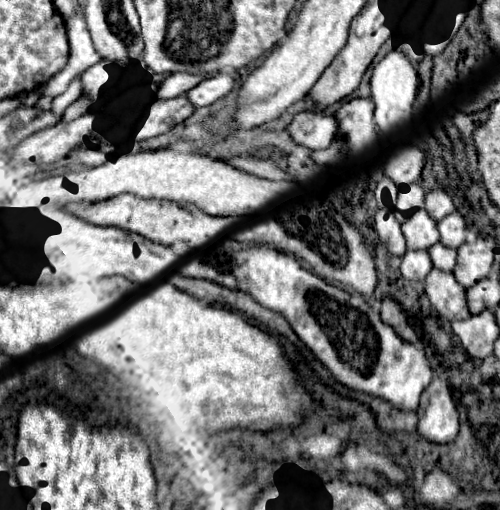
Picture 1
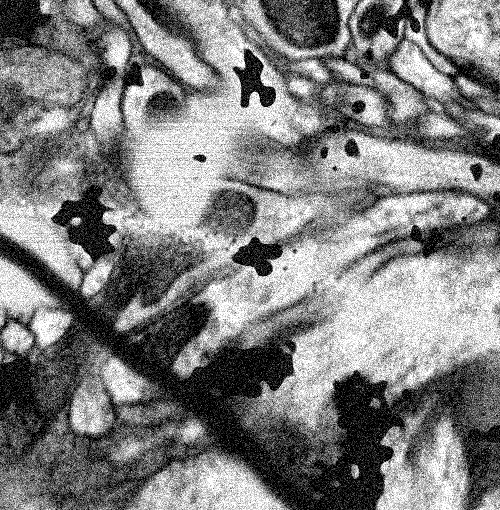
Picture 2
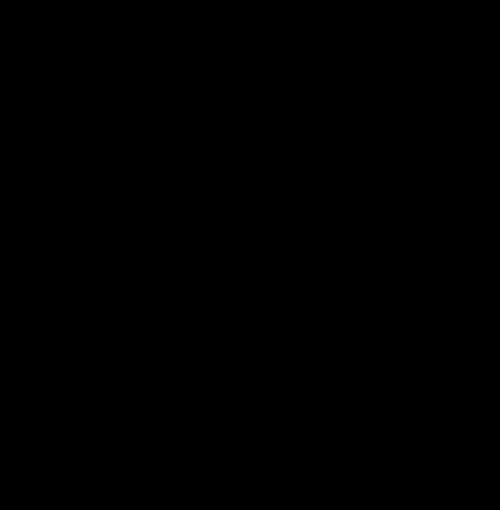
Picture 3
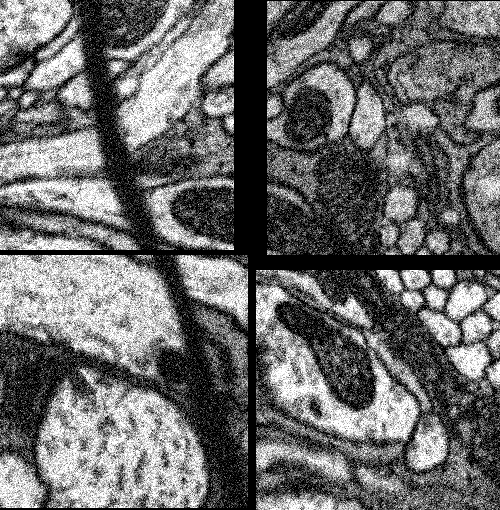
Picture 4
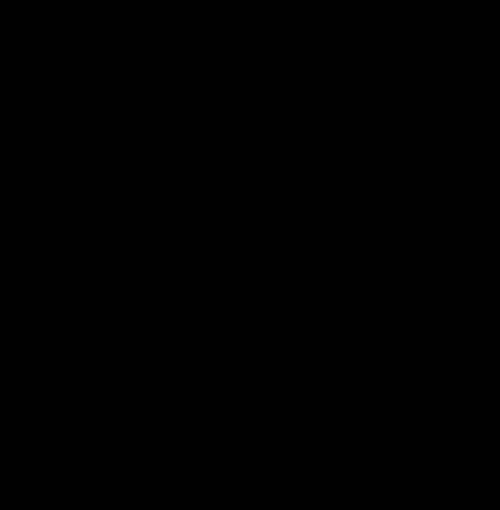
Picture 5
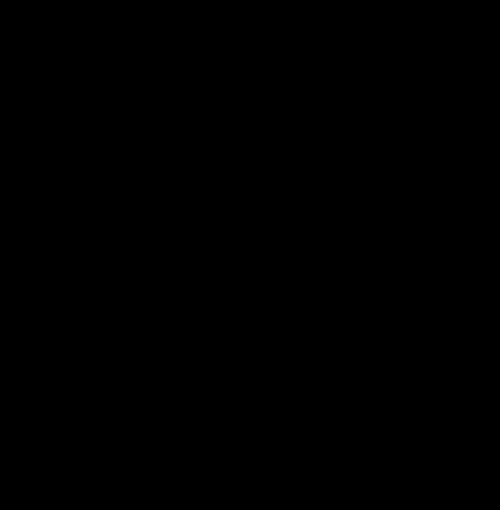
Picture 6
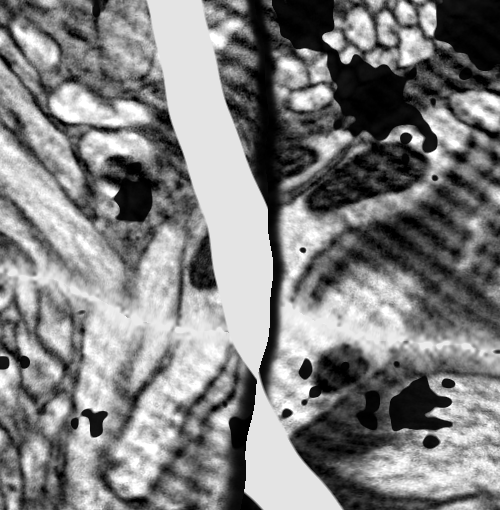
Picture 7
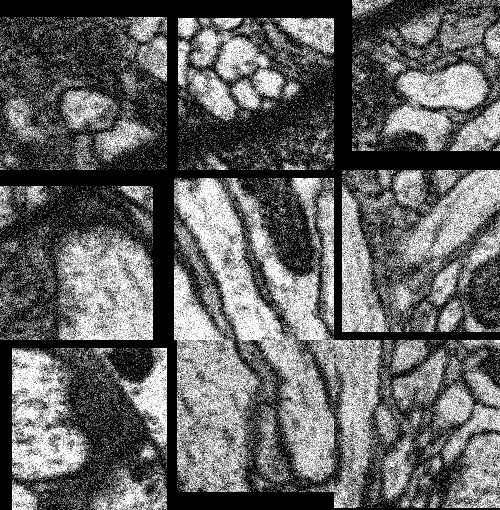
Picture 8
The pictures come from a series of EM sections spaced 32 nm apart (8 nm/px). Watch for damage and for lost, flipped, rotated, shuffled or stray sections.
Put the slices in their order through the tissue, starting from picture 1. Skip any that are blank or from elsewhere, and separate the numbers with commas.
1, 8, 7, 2, 4

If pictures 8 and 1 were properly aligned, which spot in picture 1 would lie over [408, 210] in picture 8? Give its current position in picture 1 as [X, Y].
[285, 133]

